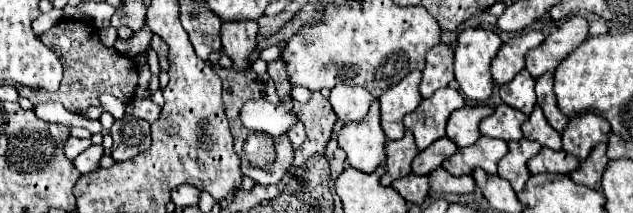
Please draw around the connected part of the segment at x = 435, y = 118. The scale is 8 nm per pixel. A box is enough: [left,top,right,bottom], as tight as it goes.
[404,89,464,149]

